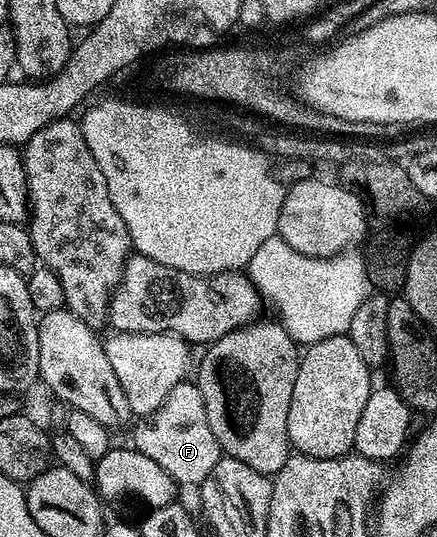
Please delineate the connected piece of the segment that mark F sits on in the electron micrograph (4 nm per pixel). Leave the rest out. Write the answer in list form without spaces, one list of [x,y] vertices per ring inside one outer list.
[[[190,380],[179,383],[155,414],[139,419],[133,430],[133,449],[160,465],[162,470],[182,486],[186,484],[195,487],[203,484],[222,458],[220,443],[210,429],[200,388]]]

